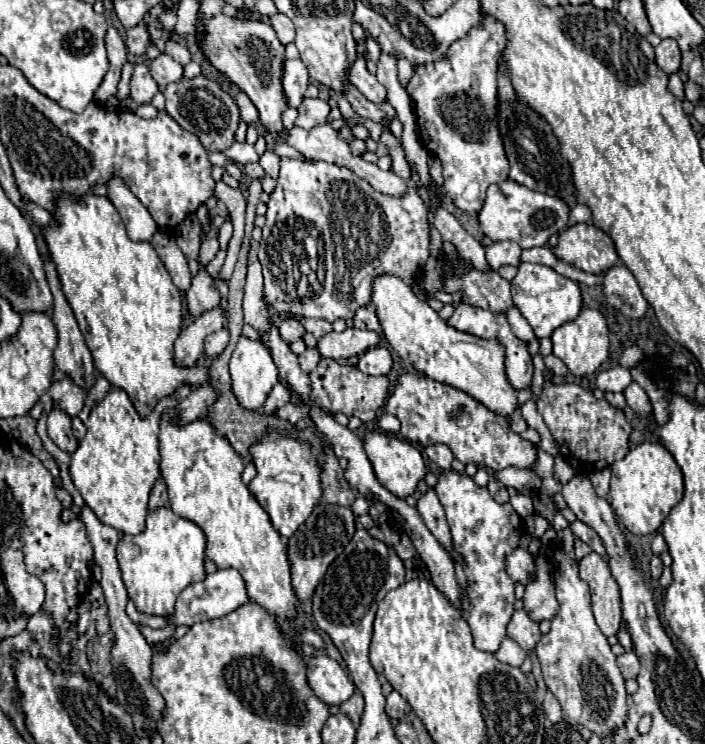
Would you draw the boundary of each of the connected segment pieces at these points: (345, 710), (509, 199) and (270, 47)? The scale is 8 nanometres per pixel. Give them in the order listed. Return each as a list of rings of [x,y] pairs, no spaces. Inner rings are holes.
[[[356,690],[352,694],[352,698],[348,698],[344,704],[340,704],[340,712],[344,716],[348,716],[358,726],[360,724],[360,716],[364,714],[364,698],[362,698],[362,694]]]
[[[506,180],[502,182],[502,192],[498,184],[488,188],[484,208],[478,212],[478,222],[482,232],[490,236],[494,242],[512,240],[522,248],[534,248],[544,246],[552,234],[558,234],[566,228],[568,212],[570,208],[562,198],[530,190],[514,180]]]
[[[220,14],[206,22],[206,34],[200,42],[200,50],[208,58],[208,62],[222,72],[226,80],[244,90],[254,106],[260,112],[260,122],[266,132],[280,134],[286,132],[280,116],[288,108],[284,100],[284,92],[280,88],[280,72],[284,62],[284,46],[278,40],[274,28],[262,20],[252,18],[230,18]]]

